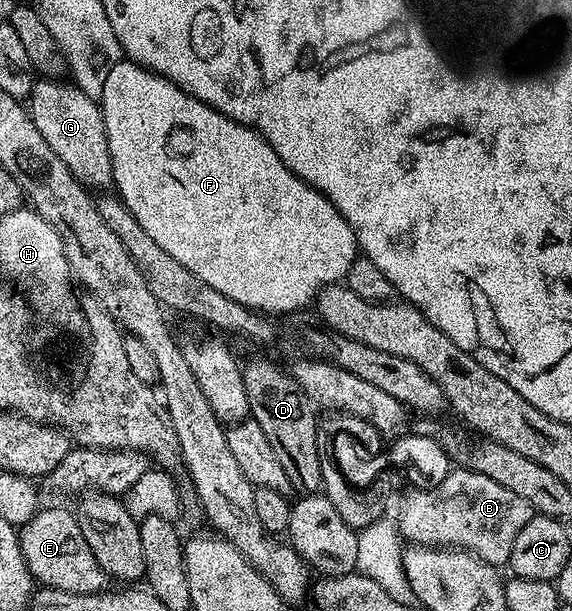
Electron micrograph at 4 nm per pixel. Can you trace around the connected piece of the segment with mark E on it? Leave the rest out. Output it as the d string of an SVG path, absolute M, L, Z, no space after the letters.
M37 508L25 525L19 526L20 554L30 571L33 582L67 593L99 593L110 578L102 571L90 543L82 539L82 530L76 522L75 512L64 509Z

